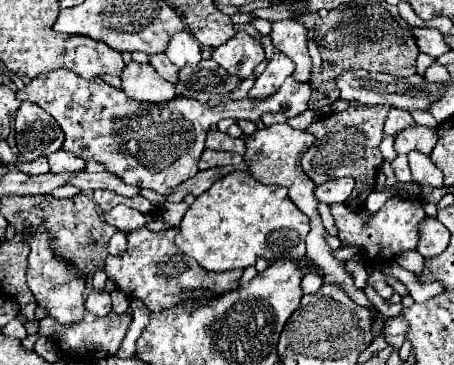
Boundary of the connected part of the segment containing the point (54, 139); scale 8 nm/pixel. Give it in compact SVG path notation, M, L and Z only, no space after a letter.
M22 102L16 112L16 146L26 162L48 156L62 148L64 132L58 122L38 104Z

